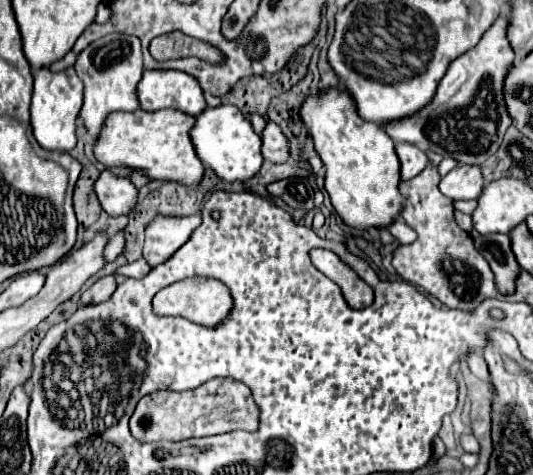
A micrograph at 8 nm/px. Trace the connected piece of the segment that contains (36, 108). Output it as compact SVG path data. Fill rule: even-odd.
M47 67L33 71L33 97L31 97L31 127L37 143L43 149L51 151L71 151L77 143L75 137L75 119L83 105L83 83L77 77L73 67L67 67L59 73L49 71Z

